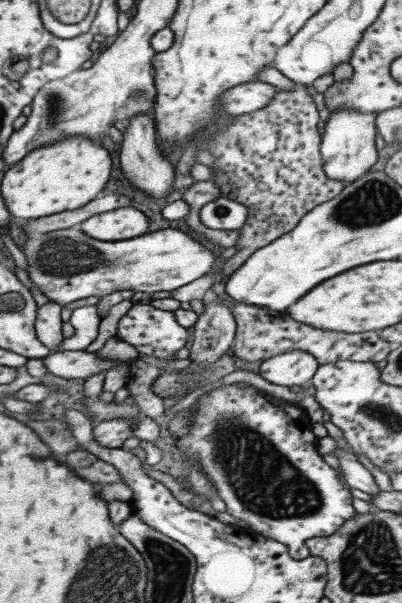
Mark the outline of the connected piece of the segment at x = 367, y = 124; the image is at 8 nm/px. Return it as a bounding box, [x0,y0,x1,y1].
[320,109,377,185]

